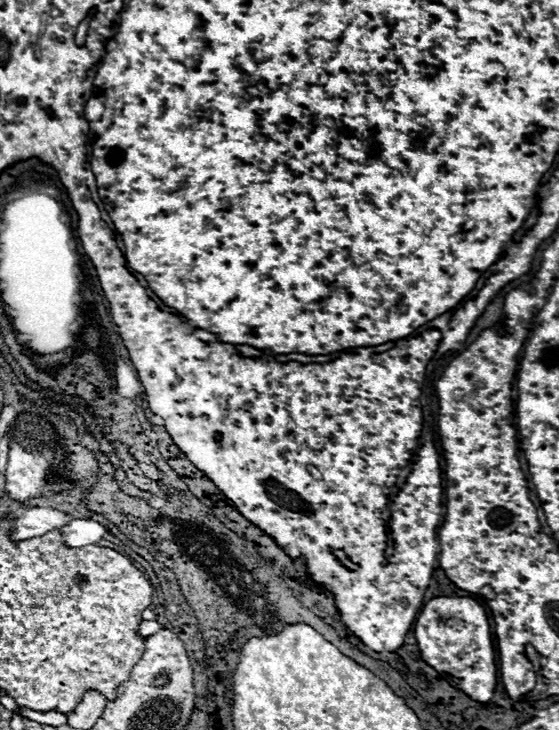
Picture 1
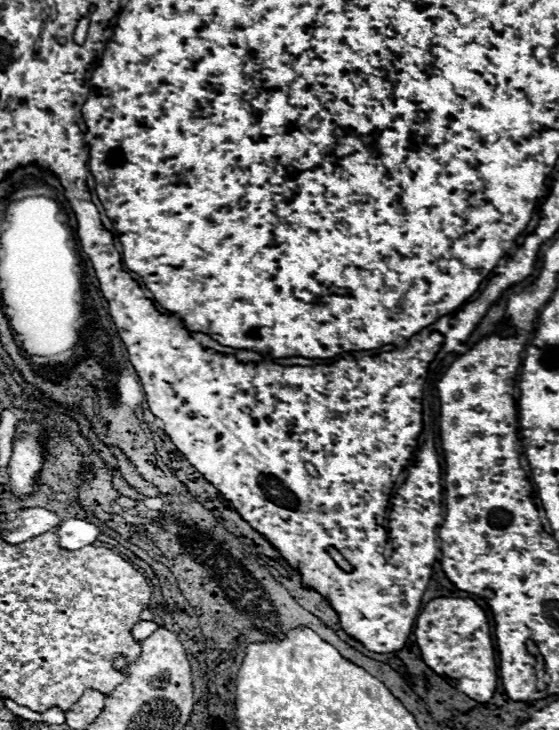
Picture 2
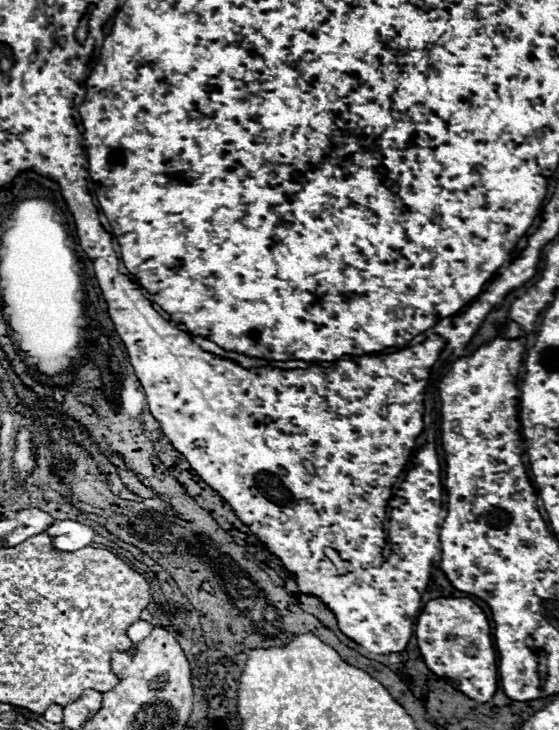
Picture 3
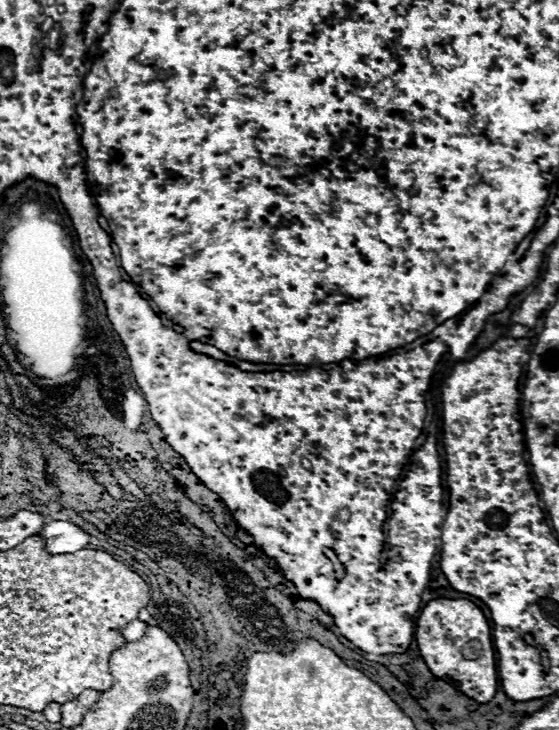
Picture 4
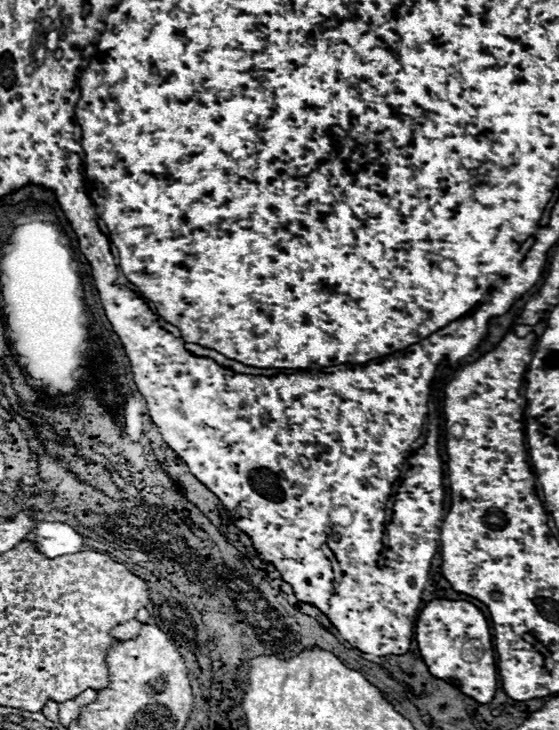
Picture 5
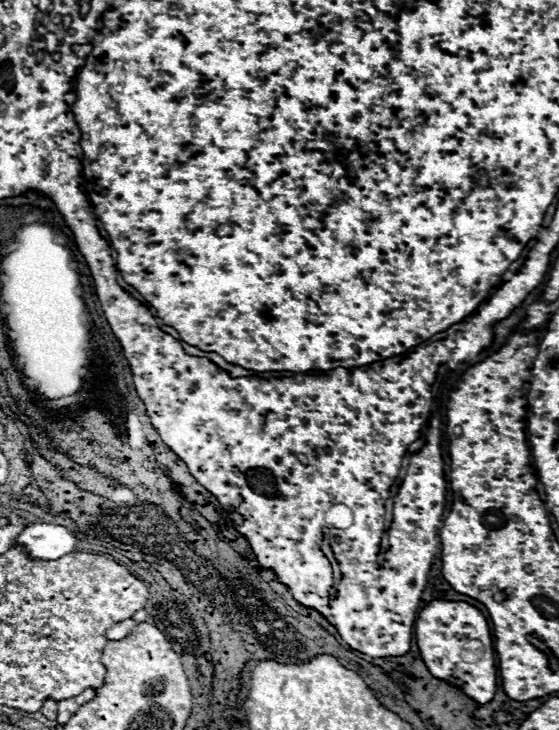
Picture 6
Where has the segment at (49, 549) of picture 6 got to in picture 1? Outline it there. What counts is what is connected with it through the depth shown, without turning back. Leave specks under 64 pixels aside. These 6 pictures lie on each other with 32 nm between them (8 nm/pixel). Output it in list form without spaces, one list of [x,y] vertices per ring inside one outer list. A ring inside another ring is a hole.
[[[74,518],[60,532],[64,532],[64,540],[66,540],[68,546],[82,548],[82,546],[88,546],[88,544],[98,544],[104,538],[106,528],[96,520]]]

